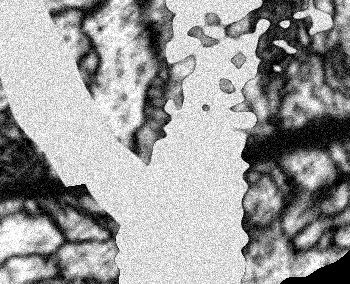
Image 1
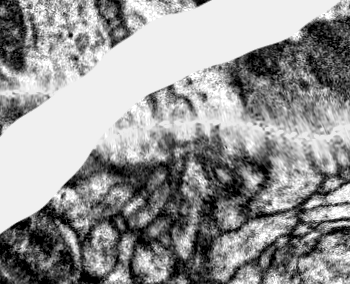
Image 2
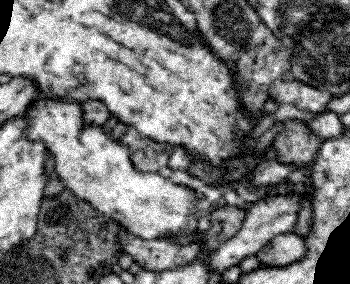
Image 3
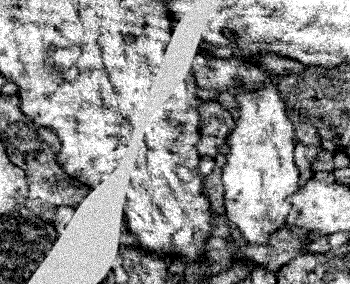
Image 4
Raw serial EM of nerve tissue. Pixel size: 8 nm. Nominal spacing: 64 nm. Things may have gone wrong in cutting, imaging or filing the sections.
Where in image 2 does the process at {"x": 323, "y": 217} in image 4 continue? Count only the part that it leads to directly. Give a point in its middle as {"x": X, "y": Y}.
{"x": 339, "y": 212}

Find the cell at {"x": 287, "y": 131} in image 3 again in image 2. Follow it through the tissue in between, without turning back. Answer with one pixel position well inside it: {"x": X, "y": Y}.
{"x": 153, "y": 264}

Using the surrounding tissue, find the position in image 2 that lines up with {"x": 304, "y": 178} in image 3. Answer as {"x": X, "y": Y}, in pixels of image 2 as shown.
{"x": 178, "y": 282}

